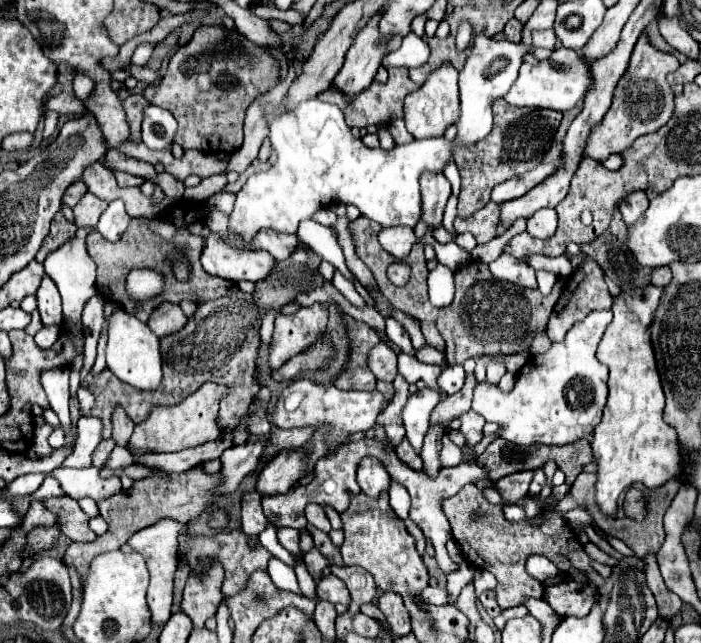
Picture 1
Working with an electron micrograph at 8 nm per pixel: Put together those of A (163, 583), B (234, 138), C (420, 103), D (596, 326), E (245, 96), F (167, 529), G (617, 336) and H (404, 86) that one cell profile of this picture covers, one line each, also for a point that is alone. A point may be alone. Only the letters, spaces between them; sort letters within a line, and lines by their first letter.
A F
B E
C
D
G
H

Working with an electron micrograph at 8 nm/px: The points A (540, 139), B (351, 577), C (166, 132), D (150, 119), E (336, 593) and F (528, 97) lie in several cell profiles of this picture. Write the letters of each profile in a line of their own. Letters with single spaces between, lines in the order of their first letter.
A
B
C D
E
F

